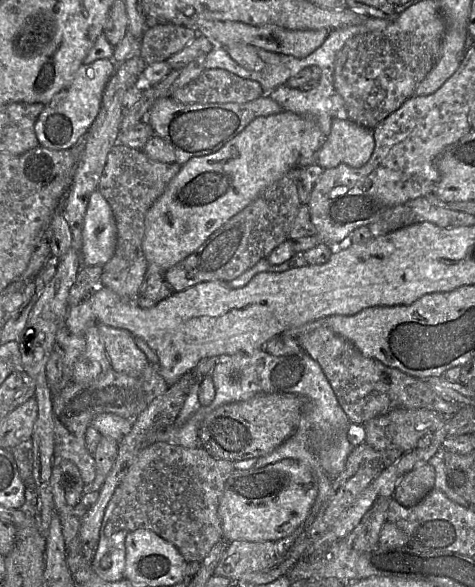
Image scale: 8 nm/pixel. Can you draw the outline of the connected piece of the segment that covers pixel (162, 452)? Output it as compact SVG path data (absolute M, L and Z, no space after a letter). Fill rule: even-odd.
M167 442L152 443L139 452L121 480L115 494L117 504L105 527L105 534L111 536L120 530L150 530L173 544L186 563L202 562L212 547L223 538L218 507L225 483L233 471L231 461L215 459L202 447L188 449Z

